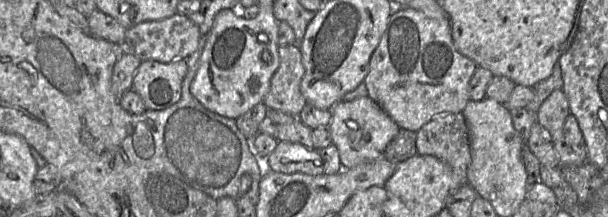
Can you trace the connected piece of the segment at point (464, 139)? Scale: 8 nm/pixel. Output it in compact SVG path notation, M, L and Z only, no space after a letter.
M462 112L435 115L416 132L416 148L417 154L432 155L448 164L454 175L459 177L459 185L468 184L467 173L471 163L470 138Z

